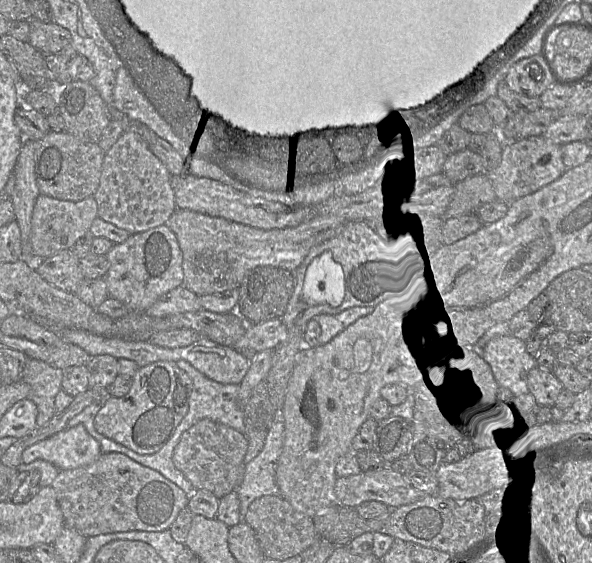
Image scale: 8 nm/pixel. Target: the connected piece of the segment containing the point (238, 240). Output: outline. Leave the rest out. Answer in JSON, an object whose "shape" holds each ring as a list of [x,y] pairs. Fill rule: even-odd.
{"shape":[[[176,209],[165,225],[176,235],[183,255],[183,286],[198,296],[204,296],[238,289],[248,271],[254,267],[265,265],[281,266],[294,271],[296,286],[298,282],[303,282],[307,267],[307,262],[304,258],[310,249],[316,246],[315,238],[312,236],[322,231],[340,227],[345,222],[350,221],[344,221],[342,217],[320,218],[304,222],[297,227],[268,231],[230,222],[223,218],[211,217],[189,210]]]}

